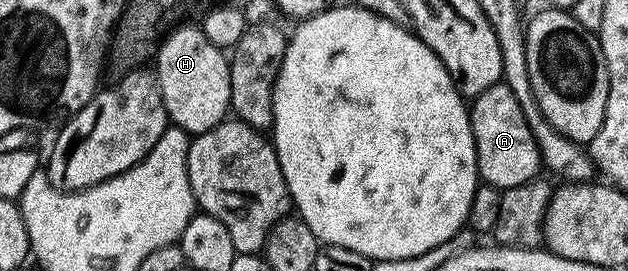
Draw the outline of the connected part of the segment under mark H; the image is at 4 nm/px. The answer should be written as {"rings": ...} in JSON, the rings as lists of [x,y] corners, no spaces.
{"rings":[[[180,26],[170,33],[154,57],[153,71],[159,78],[161,98],[174,127],[198,134],[223,123],[231,106],[231,66],[224,49],[209,42],[202,27]]]}

